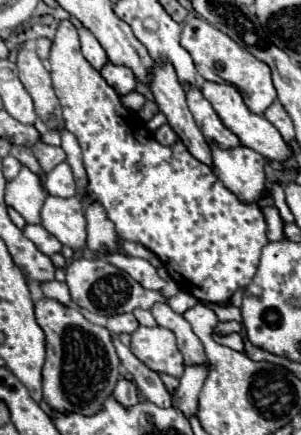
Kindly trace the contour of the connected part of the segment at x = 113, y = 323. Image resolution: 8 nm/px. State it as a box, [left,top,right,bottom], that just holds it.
[108,313,138,335]

